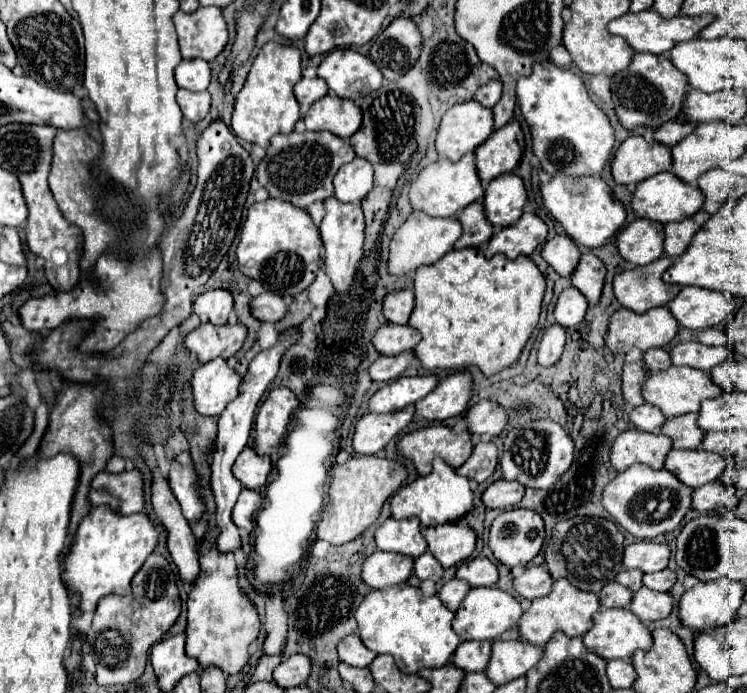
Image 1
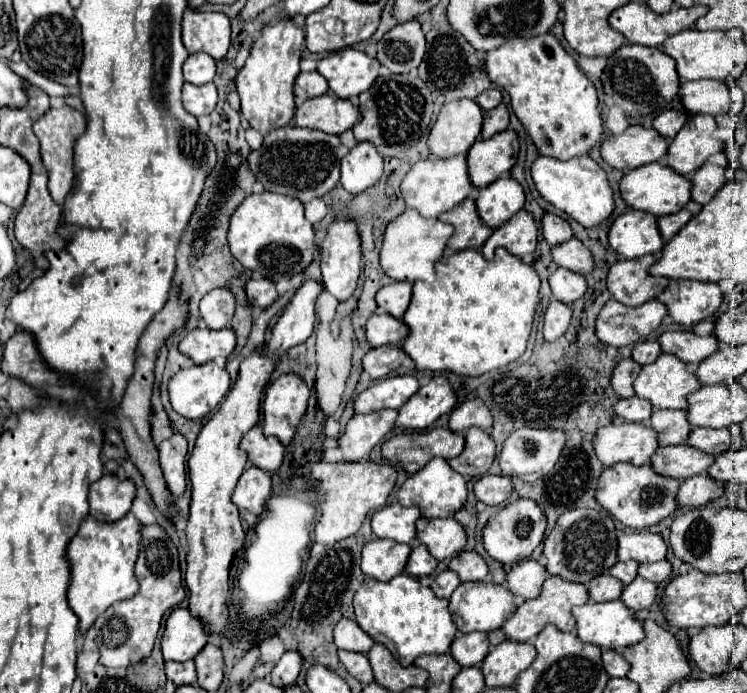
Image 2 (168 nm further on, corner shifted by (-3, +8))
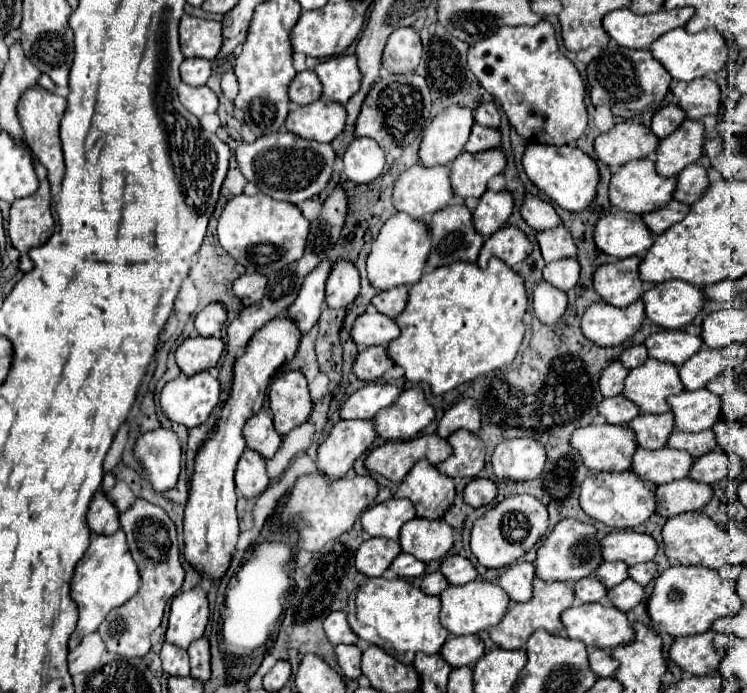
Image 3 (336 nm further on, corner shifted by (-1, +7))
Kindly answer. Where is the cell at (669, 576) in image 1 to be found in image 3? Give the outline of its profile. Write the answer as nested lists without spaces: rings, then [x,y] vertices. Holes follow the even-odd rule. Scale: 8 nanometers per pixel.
[[[654,561],[638,563],[638,565],[634,565],[634,567],[628,569],[630,579],[634,579],[634,581],[640,583],[640,585],[648,585],[648,583],[656,577],[656,573],[658,573],[658,565],[656,565]]]

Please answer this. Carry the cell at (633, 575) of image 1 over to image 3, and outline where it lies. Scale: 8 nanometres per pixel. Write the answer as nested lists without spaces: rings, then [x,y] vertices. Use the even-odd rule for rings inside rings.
[[[616,561],[616,563],[602,563],[600,569],[596,571],[598,579],[602,585],[606,585],[608,589],[622,583],[624,579],[628,579],[628,565],[624,561]]]

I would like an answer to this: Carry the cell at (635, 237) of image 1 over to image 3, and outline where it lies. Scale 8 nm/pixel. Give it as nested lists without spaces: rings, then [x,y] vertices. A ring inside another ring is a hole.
[[[612,211],[598,219],[594,229],[594,241],[600,251],[610,257],[626,259],[632,255],[644,257],[654,243],[650,229],[644,225],[642,215]]]

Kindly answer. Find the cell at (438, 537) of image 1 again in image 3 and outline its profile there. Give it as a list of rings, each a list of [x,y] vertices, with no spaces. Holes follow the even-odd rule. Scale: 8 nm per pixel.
[[[416,517],[408,521],[400,531],[400,547],[404,553],[414,555],[420,561],[442,559],[454,545],[454,531],[444,521],[428,521]]]

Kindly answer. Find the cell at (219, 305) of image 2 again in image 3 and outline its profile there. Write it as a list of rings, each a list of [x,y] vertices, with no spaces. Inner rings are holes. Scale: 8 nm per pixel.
[[[210,303],[208,307],[204,307],[196,315],[196,329],[204,337],[218,335],[218,331],[226,323],[226,317],[228,317],[228,311],[226,311],[226,307],[222,303]]]

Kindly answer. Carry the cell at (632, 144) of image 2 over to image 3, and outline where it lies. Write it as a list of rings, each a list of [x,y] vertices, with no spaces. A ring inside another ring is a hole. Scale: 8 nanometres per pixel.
[[[624,121],[614,125],[614,129],[598,135],[594,149],[602,163],[616,167],[652,155],[658,143],[658,137],[644,125]]]

